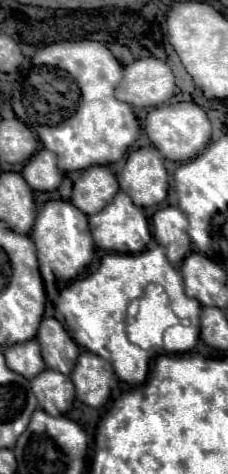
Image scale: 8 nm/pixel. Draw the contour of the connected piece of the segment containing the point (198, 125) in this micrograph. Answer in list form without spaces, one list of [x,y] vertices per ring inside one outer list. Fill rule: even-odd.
[[[172,103],[156,107],[146,117],[146,135],[152,145],[170,161],[188,161],[196,157],[210,143],[210,121],[196,103]]]

